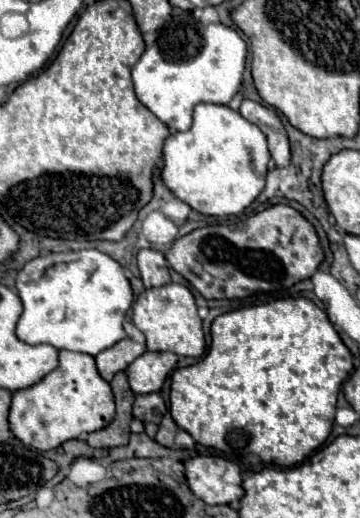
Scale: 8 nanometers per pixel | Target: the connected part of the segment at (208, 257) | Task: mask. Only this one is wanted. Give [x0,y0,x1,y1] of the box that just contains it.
[165,204,323,298]

